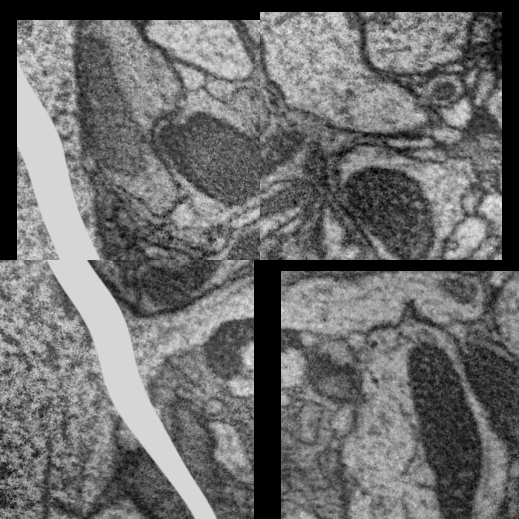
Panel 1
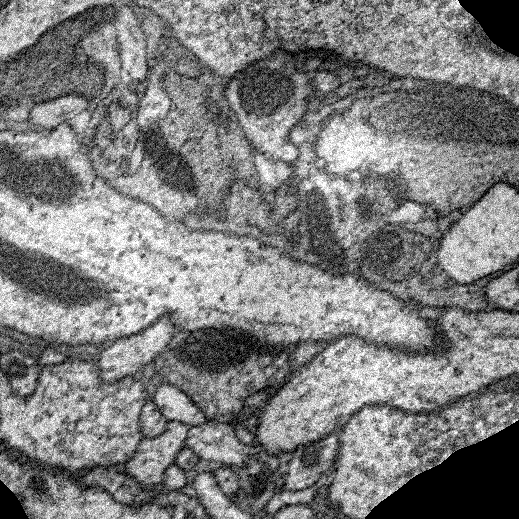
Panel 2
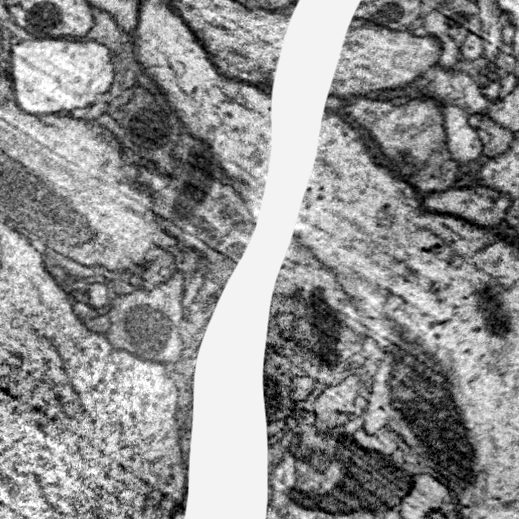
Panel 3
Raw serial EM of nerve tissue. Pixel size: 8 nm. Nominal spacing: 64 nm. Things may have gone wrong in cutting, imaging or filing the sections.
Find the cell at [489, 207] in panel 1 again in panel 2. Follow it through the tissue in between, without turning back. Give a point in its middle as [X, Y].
[154, 454]

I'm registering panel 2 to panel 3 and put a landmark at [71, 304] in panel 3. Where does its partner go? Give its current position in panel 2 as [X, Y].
[342, 58]

